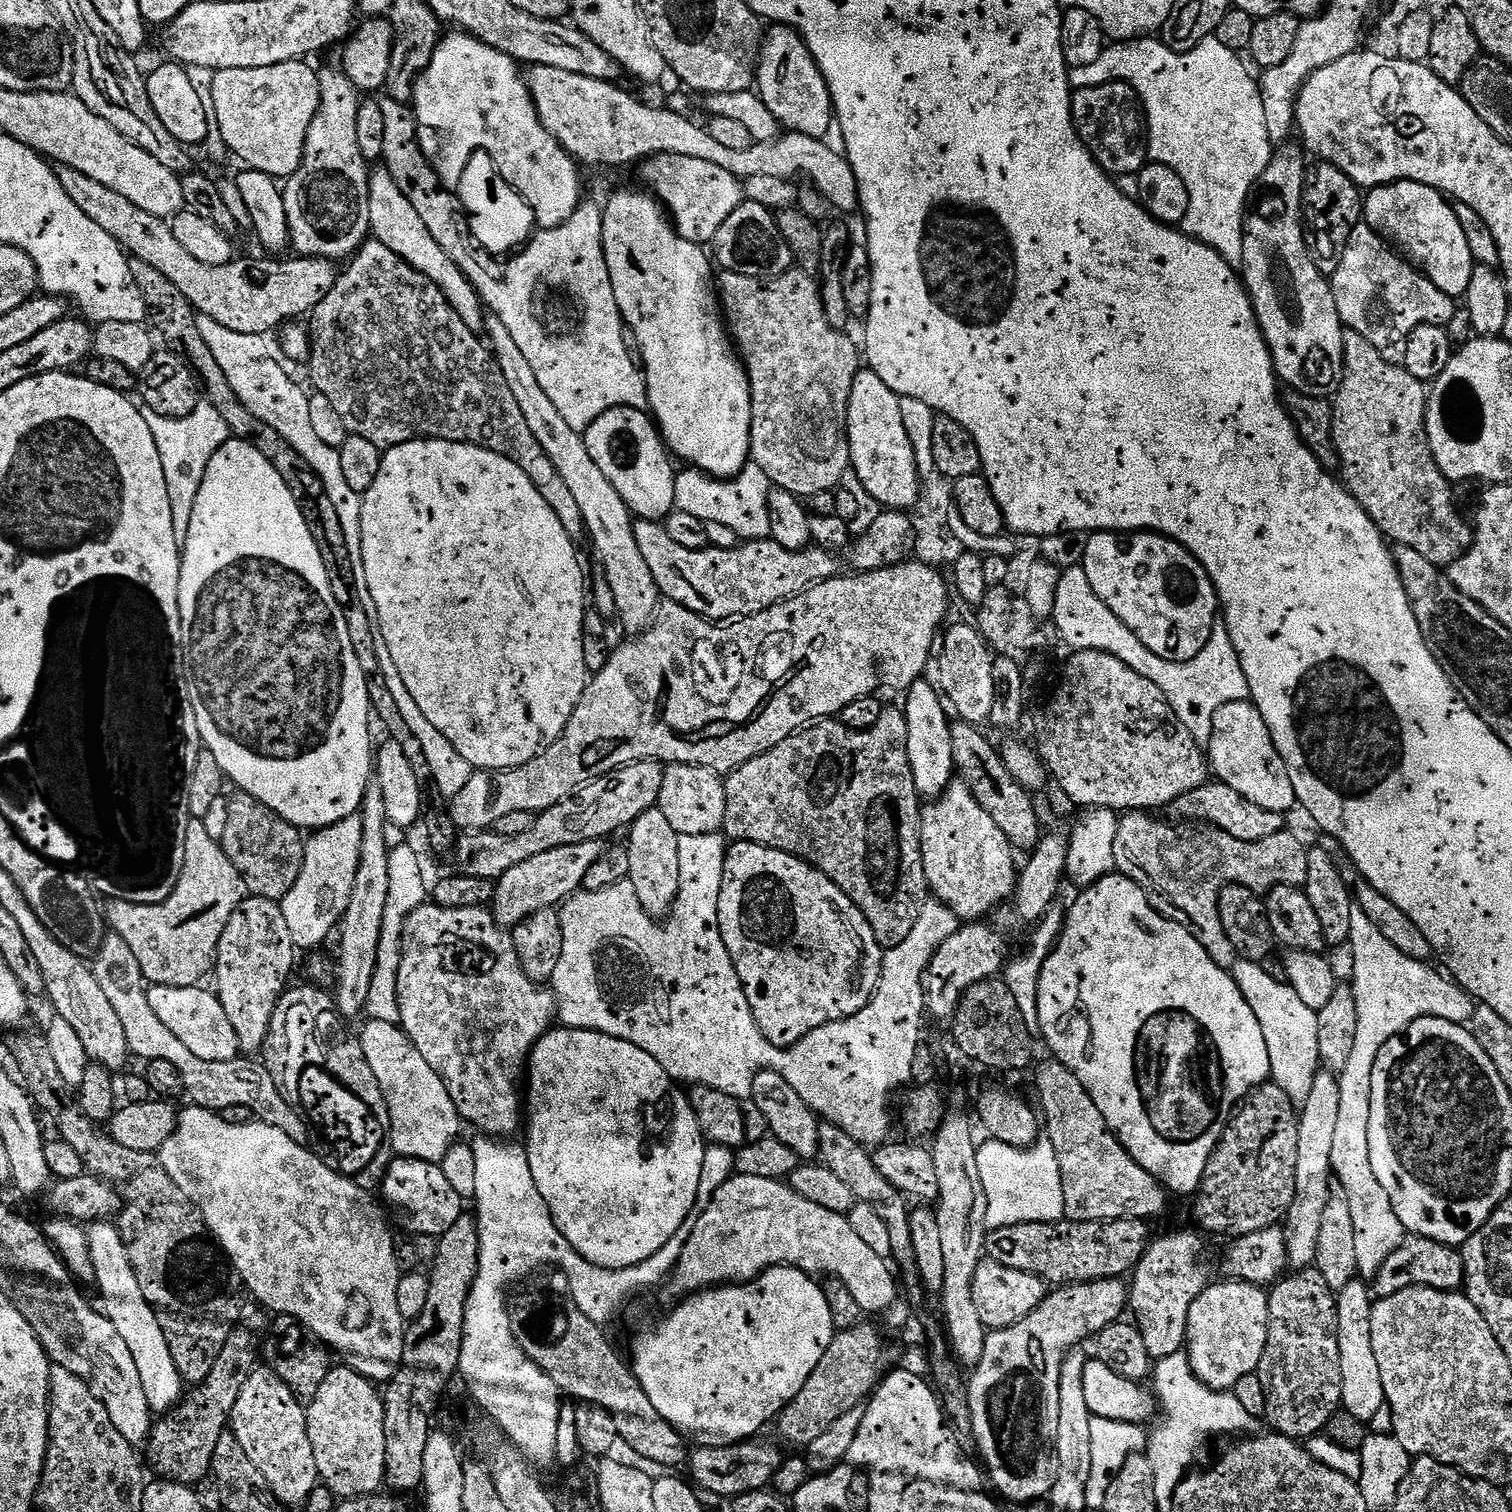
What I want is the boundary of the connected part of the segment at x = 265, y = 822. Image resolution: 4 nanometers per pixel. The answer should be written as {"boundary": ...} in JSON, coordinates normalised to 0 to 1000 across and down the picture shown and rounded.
{"boundary":[[[157,523],[155,526],[151,529],[151,543],[147,552],[148,564],[161,580],[165,591],[187,594],[200,575],[202,551],[165,524]]]}

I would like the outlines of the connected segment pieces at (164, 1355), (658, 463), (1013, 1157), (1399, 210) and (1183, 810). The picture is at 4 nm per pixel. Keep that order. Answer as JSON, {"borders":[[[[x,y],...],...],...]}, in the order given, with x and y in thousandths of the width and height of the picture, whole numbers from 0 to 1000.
{"borders":[[[[69,808],[62,809],[63,810],[62,812],[59,812],[58,816],[62,847],[63,847],[64,851],[66,851],[66,857],[69,859],[67,866],[71,871],[71,873],[75,874],[76,878],[81,882],[81,885],[83,886],[83,890],[86,890],[86,894],[89,896],[89,899],[91,903],[91,909],[94,911],[94,918],[97,919],[98,931],[101,932],[101,935],[110,935],[119,928],[123,916],[119,912],[118,903],[115,903],[115,898],[112,896],[112,890],[110,888],[110,882],[106,876],[106,872],[99,864],[99,861],[94,856],[94,851],[91,849],[90,841],[85,831],[85,823],[82,822],[80,813],[76,809],[74,809],[75,810],[66,809]]],[[[423,269],[402,270],[386,286],[386,294],[390,303],[396,306],[396,311],[403,316],[421,342],[439,343],[447,332],[448,310],[444,310],[445,302],[436,282],[426,272]]],[[[656,753],[649,756],[648,763],[651,772],[651,786],[654,797],[669,798],[670,805],[678,807],[700,807],[704,804],[705,784],[701,772],[700,759],[686,755],[682,759],[672,759]]],[[[922,119],[912,123],[913,124],[904,128],[902,134],[904,147],[915,152],[919,157],[924,156],[937,169],[936,171],[947,179],[948,186],[958,188],[961,185],[963,188],[968,188],[972,185],[972,187],[975,183],[974,174],[976,169],[965,142],[960,138],[961,133],[948,122],[940,119]]],[[[798,517],[784,525],[782,525],[775,532],[772,532],[771,537],[778,544],[796,544],[797,545],[806,545],[819,556],[831,556],[845,552],[851,548],[851,540],[849,537],[837,536],[832,533],[817,518],[802,519]]]]}

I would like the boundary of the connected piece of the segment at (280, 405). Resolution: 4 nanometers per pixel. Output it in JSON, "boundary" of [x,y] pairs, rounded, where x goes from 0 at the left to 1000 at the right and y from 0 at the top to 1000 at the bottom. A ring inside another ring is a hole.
{"boundary":[[[136,208],[133,210],[133,218],[143,239],[147,242],[157,265],[161,267],[173,280],[178,280],[188,290],[186,292],[190,296],[201,301],[202,306],[205,306],[205,308],[213,316],[214,323],[217,325],[218,328],[232,329],[233,325],[229,319],[228,306],[225,305],[225,300],[222,296],[219,296],[209,286],[205,263],[200,255],[196,253],[187,242],[187,239],[183,235],[184,228],[183,225],[181,225],[181,222],[155,219],[141,211],[140,209]]]}

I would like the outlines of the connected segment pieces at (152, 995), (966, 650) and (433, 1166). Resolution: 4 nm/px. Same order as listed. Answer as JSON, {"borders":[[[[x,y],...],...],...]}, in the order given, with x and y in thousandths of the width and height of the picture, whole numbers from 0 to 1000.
{"borders":[[[[118,650],[101,651],[97,654],[99,663],[103,670],[109,676],[118,687],[131,698],[140,700],[148,700],[151,698],[151,692],[158,694],[156,681],[145,658],[135,653],[118,653]]],[[[645,412],[632,413],[627,419],[625,417],[623,421],[623,429],[624,432],[622,434],[622,442],[624,444],[624,450],[630,457],[630,463],[632,465],[632,471],[636,477],[639,479],[651,480],[653,476],[657,476],[660,468],[660,453],[657,448],[657,431],[649,419]]],[[[261,765],[253,778],[253,793],[266,803],[271,804],[271,812],[274,817],[290,818],[307,803],[306,790],[299,784],[293,771],[275,765]]]]}

